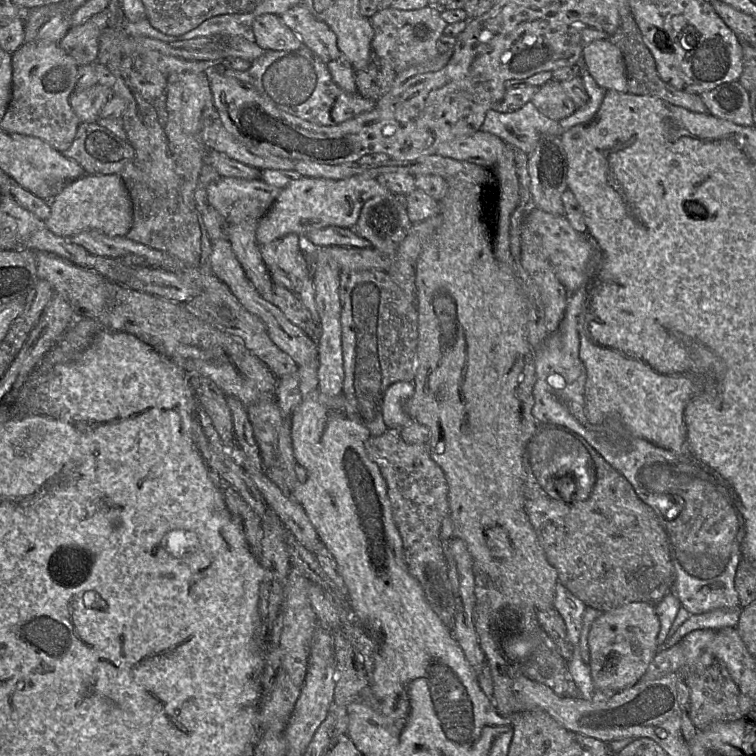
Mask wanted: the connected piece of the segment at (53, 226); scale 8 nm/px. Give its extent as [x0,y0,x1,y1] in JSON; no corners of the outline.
[45,175,133,237]

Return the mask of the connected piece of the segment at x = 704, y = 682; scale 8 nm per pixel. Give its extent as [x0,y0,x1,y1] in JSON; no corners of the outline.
[682,658,742,731]

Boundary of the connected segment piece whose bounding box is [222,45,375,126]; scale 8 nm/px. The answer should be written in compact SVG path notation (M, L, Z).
M304 45L293 51L265 51L251 62L249 69L224 69L226 77L251 85L277 109L319 126L334 126L370 111L375 101L340 89L332 80L326 65Z

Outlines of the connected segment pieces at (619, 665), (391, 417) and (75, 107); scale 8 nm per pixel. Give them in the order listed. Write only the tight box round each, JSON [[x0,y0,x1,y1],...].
[[588,602,660,692],[382,381,413,429],[69,84,112,123]]

